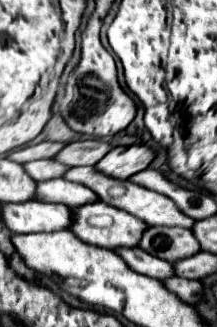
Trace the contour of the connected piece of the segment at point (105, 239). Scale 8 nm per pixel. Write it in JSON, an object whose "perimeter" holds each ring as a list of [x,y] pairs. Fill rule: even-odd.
{"perimeter":[[[104,202],[86,204],[74,210],[72,232],[86,244],[100,248],[132,248],[142,240],[146,222]]]}

